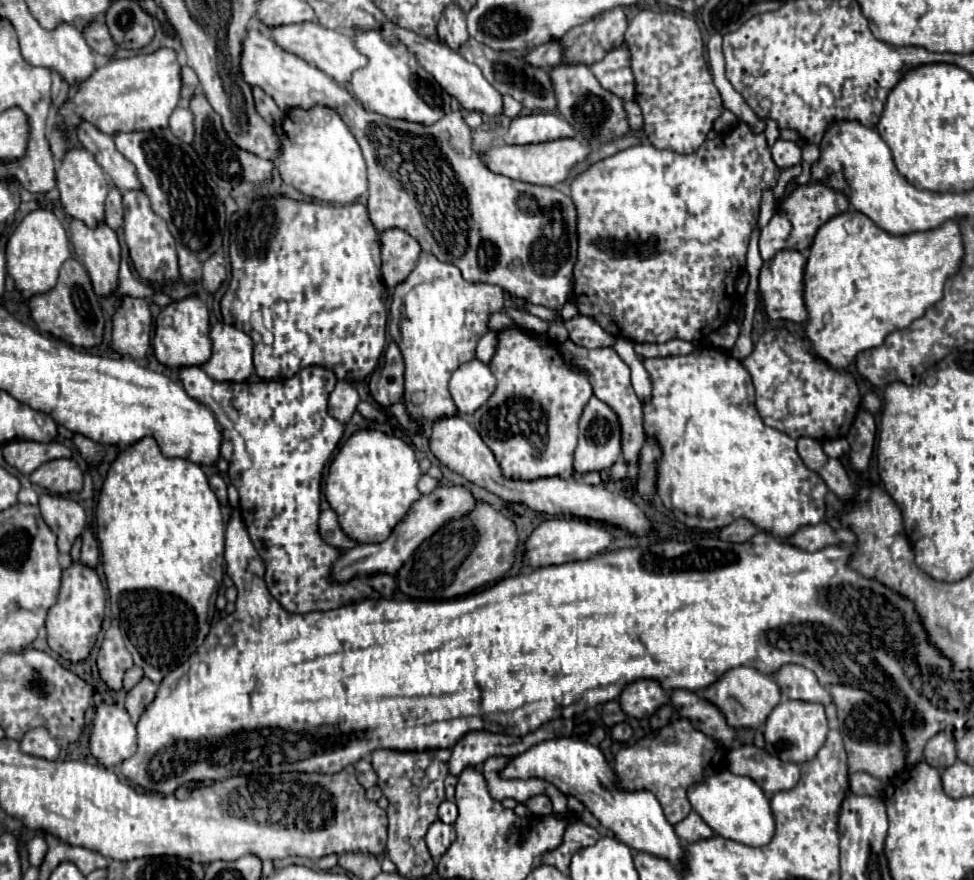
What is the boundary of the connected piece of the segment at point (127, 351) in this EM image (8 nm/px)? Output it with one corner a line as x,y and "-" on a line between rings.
132,297
122,299
114,313
112,349
132,359
144,359
150,347
150,329
152,317
148,303

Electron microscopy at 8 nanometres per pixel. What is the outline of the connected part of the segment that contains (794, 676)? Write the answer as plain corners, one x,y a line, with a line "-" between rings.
782,665
774,677
780,685
782,695
788,699
812,701
812,703
822,703
822,705
830,703
828,689
822,687
816,675
802,665

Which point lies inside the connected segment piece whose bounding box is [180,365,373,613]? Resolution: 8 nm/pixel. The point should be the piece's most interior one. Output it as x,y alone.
278,435

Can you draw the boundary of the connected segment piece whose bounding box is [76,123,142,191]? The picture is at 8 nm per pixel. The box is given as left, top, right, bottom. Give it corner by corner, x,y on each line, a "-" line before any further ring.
80,123
76,131
80,143
96,157
106,175
120,191
142,189
136,167
116,149
114,139
102,131
98,131
92,123

